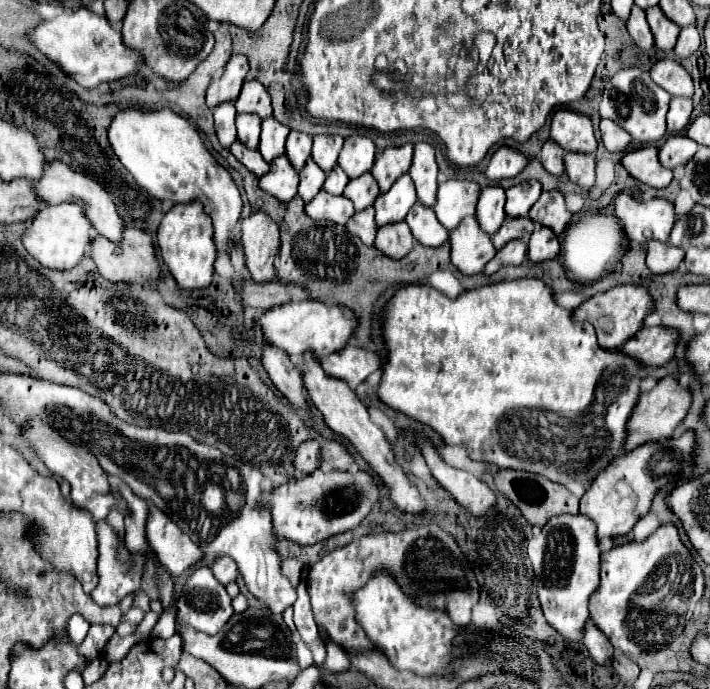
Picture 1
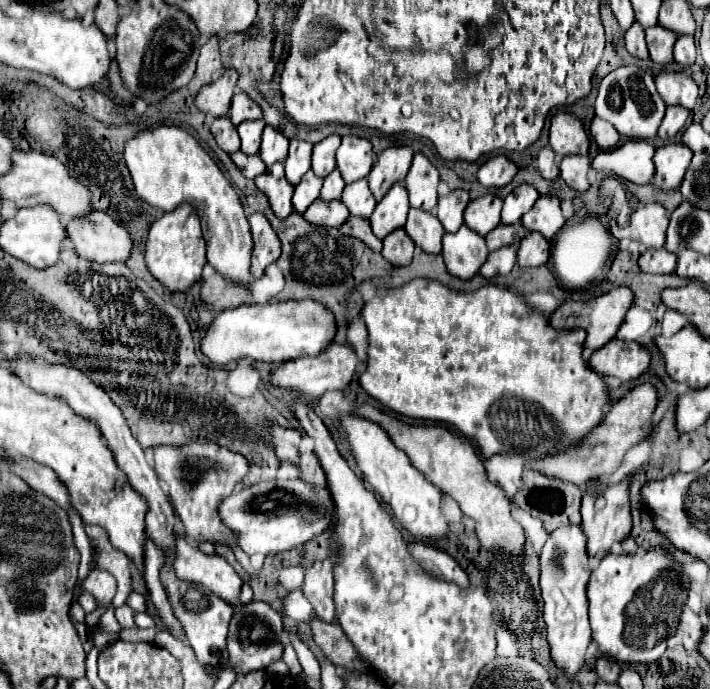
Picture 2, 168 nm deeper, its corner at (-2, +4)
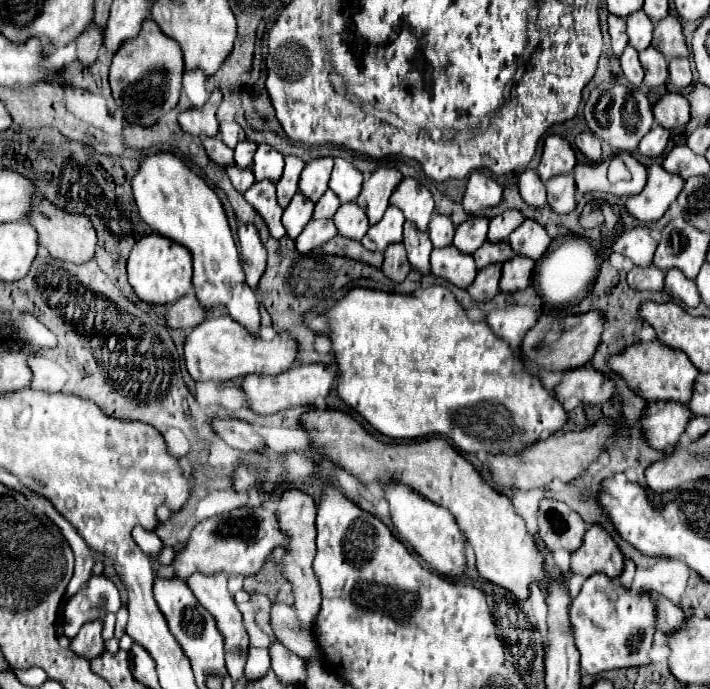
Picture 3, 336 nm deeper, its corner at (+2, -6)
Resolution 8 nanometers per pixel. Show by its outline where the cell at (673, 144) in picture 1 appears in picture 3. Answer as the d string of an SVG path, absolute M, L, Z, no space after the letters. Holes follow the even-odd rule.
M652 164L648 168L648 182L644 190L636 196L626 198L624 204L634 218L642 222L652 222L658 220L668 210L668 206L682 192L682 186L684 180L680 180L680 176L666 172L658 164Z

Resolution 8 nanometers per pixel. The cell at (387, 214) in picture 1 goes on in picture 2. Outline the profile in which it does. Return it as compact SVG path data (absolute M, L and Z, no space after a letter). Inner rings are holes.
M398 182L388 190L384 200L376 206L374 214L370 216L370 226L372 232L382 240L396 228L404 228L406 216L408 216L410 204L408 204L408 192L404 186Z

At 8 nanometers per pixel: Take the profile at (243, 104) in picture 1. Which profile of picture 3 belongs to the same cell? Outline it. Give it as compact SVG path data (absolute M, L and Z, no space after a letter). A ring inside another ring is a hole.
M234 120L220 124L220 136L222 136L224 144L230 146L230 148L234 148L240 140L246 140L246 132L244 132L242 126L240 126L238 122L234 122Z

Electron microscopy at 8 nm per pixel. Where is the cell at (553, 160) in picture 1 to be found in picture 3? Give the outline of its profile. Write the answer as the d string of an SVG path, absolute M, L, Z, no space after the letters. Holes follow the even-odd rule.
M524 170L520 174L520 180L518 180L518 186L520 186L520 194L522 198L536 206L536 208L542 208L546 204L546 184L540 180L538 172L536 170Z

